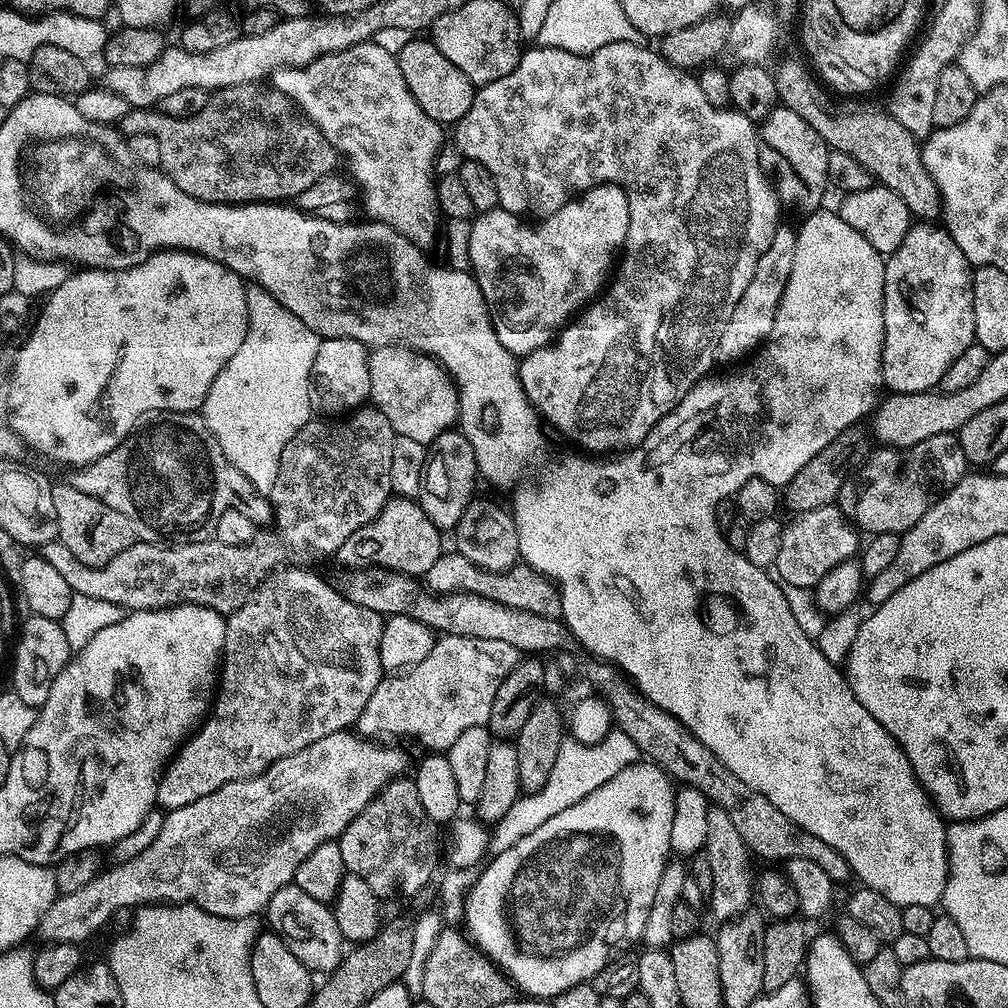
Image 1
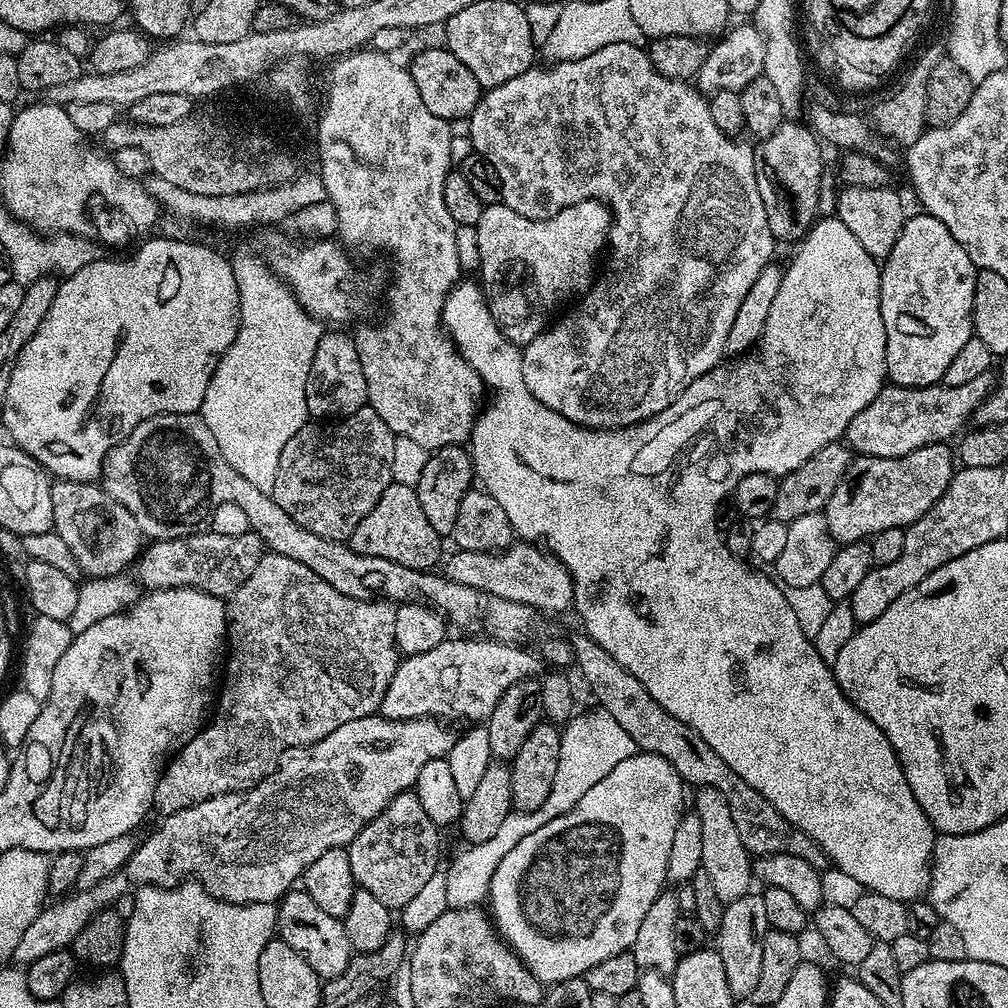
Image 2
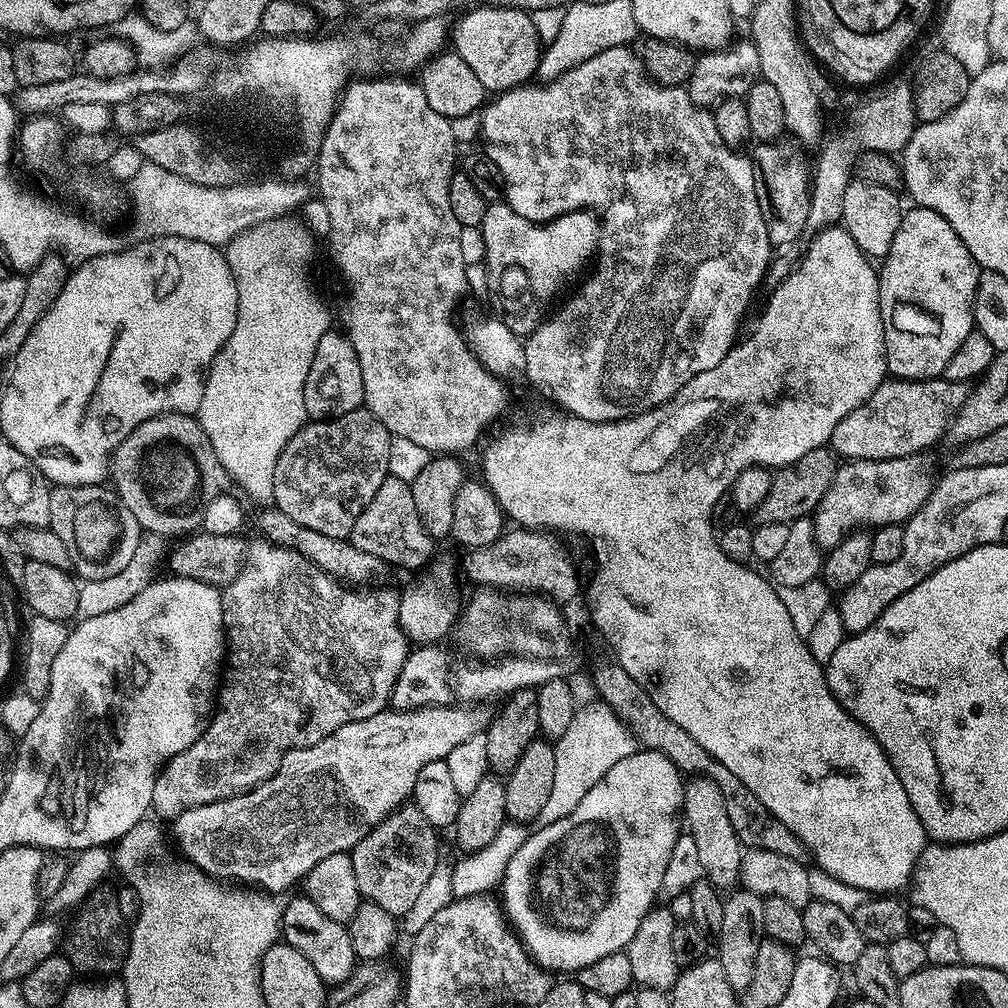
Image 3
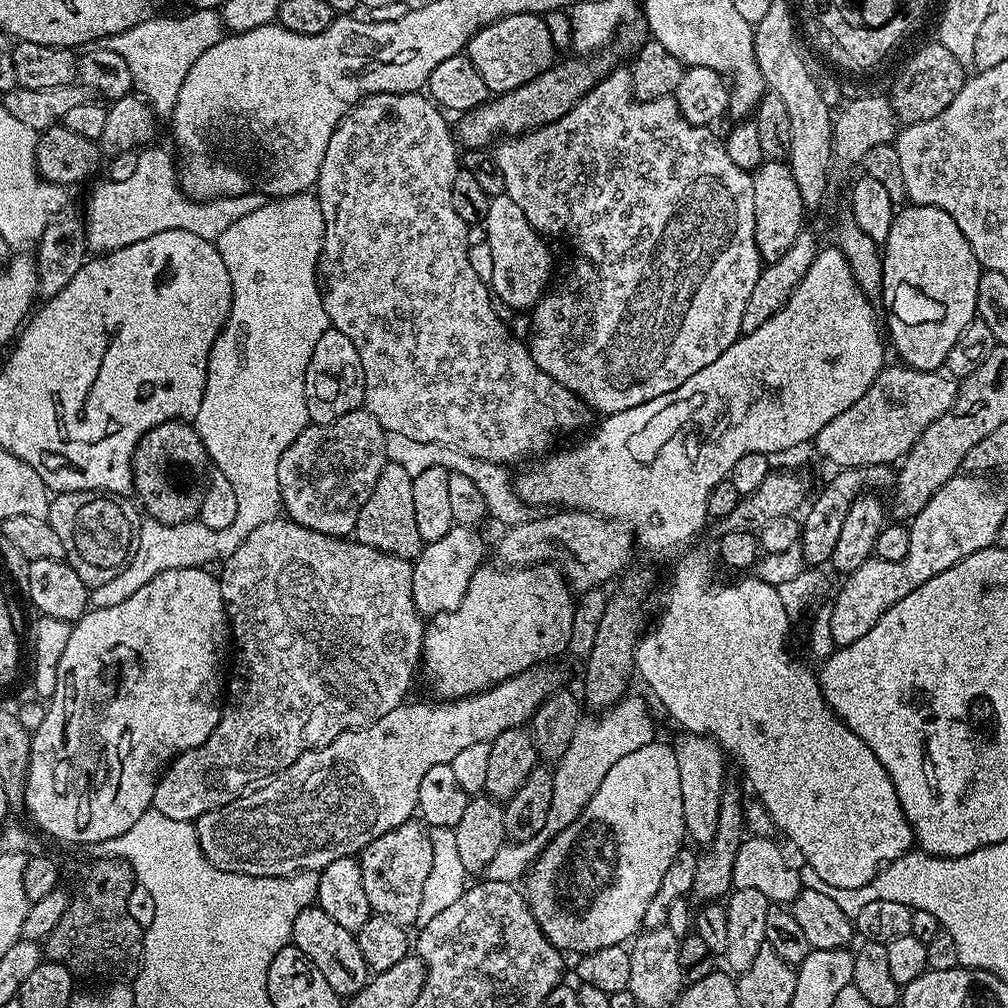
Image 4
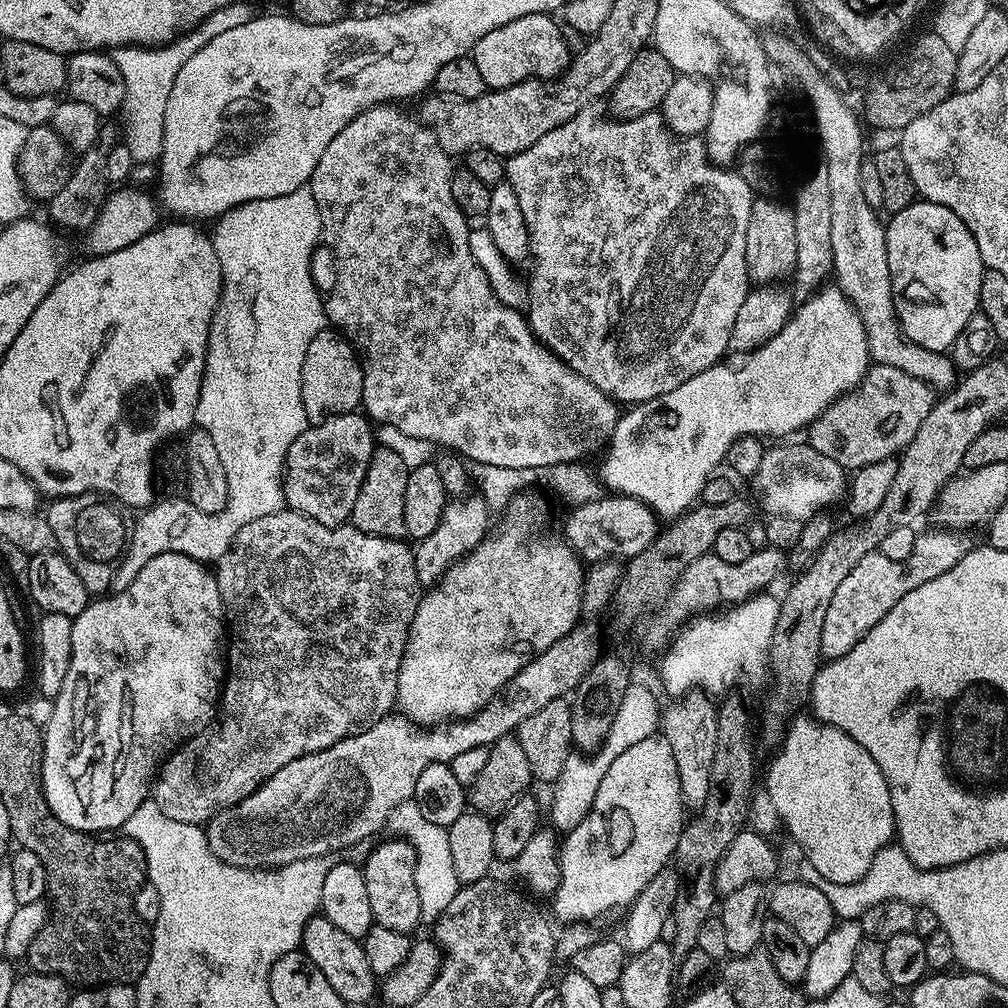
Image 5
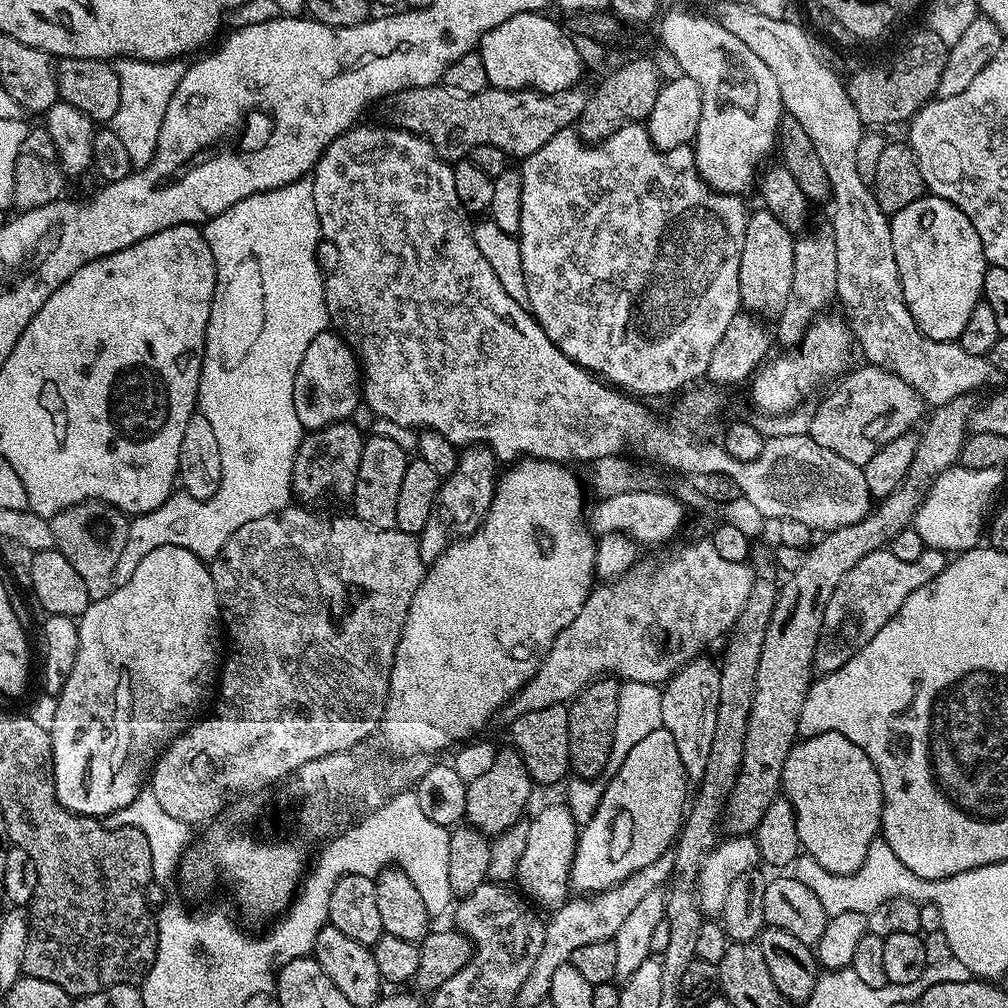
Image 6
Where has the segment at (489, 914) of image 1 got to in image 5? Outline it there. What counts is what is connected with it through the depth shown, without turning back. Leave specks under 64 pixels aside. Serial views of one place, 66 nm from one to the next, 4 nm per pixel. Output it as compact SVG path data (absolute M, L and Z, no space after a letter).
M664 735L642 738L642 742L618 754L610 762L610 770L602 774L602 782L598 782L598 794L594 794L594 806L590 806L588 816L567 832L559 845L560 887L550 896L551 915L568 920L564 922L596 922L592 920L615 908L627 909L646 890L650 878L669 867L675 857L678 838L686 823L684 812L686 805L678 782L678 766Z

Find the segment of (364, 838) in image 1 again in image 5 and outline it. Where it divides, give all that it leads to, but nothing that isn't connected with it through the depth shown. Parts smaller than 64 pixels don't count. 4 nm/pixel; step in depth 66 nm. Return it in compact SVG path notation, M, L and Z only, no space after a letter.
M403 838L388 839L392 840L378 845L365 860L362 860L366 895L370 898L370 910L375 923L386 926L386 930L412 934L420 924L420 912L425 911L416 881L416 851Z

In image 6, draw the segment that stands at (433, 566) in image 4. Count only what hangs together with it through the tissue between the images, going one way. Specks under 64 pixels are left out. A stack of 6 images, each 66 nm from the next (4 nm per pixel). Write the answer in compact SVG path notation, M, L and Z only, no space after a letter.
M468 446L459 453L457 468L441 483L436 495L436 506L430 514L430 522L420 531L420 556L425 562L437 560L449 544L469 536L481 524L496 494L498 461L489 448Z

